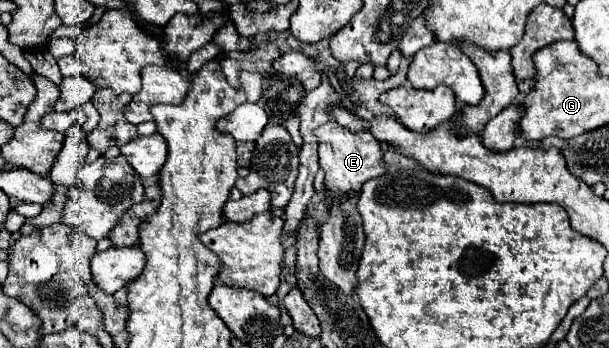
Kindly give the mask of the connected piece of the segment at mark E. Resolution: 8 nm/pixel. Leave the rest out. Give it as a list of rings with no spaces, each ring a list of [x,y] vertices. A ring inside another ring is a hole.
[[[324,123],[316,129],[316,137],[320,139],[320,167],[324,169],[324,185],[330,193],[336,195],[338,201],[344,201],[352,195],[358,195],[362,185],[368,179],[380,177],[386,173],[384,167],[384,153],[380,143],[370,135],[370,133],[360,133],[354,135],[350,131],[346,131],[346,127],[340,127],[338,123]]]

